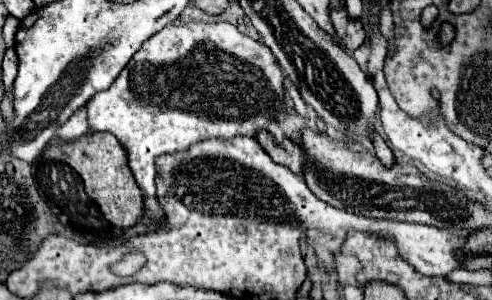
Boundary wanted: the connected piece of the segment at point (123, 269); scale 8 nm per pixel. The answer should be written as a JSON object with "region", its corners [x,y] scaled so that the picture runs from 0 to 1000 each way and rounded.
{"region":[[[262,840],[242,873],[234,873],[226,887],[226,900],[234,913],[242,913],[242,920],[262,920],[262,913],[274,913],[278,900],[287,900],[287,880],[295,880],[295,847],[287,847],[287,840]]]}

